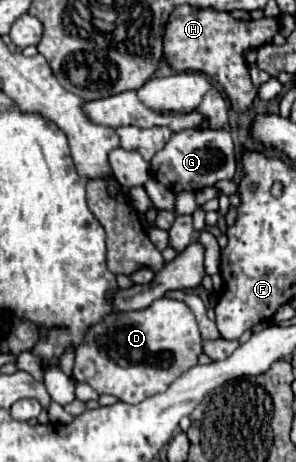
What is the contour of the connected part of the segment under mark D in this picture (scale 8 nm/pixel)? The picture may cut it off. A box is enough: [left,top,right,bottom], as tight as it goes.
[72,297,202,405]

